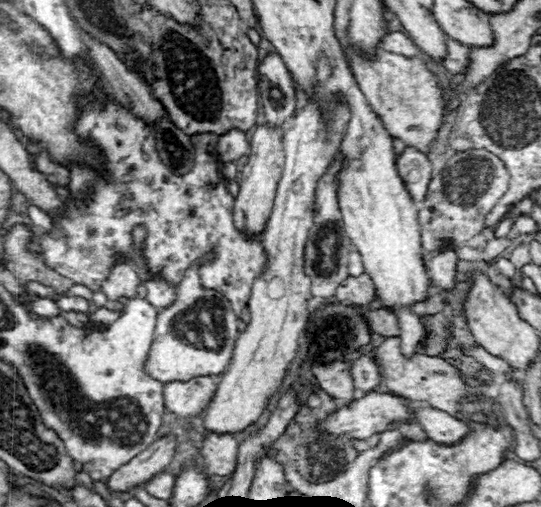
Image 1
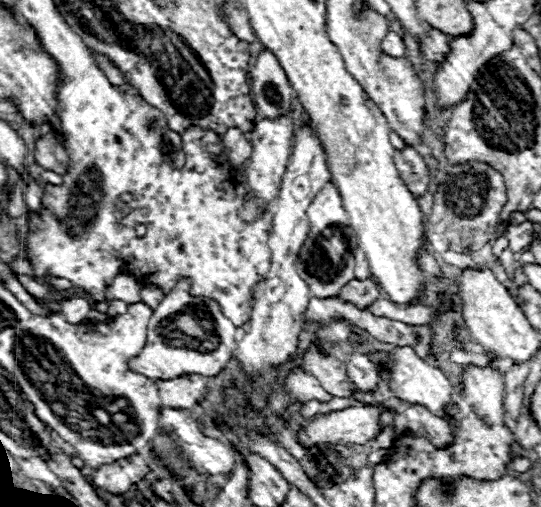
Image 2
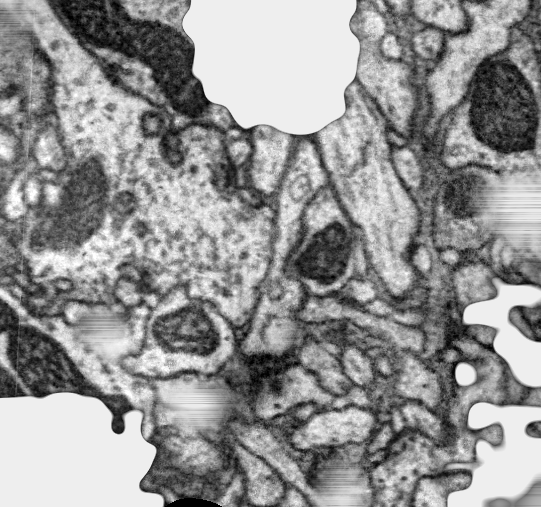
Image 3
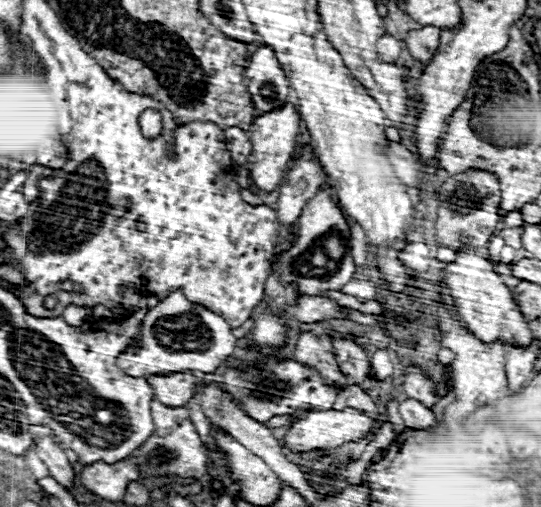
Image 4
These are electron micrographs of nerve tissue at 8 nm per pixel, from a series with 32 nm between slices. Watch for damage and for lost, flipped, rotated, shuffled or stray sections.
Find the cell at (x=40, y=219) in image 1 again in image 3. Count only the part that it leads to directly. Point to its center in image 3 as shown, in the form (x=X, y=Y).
(x=33, y=188)

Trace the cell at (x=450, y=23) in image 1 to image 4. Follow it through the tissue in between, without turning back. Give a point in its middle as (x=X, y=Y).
(x=431, y=3)

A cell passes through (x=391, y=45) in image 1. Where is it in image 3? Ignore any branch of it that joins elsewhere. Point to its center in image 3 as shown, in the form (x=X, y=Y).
(x=390, y=46)

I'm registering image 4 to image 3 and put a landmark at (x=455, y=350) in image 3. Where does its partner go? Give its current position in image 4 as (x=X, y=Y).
(x=455, y=350)

